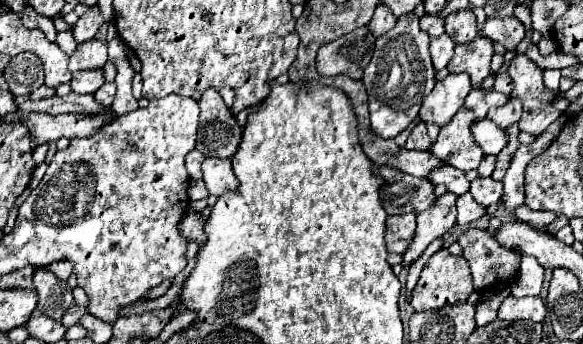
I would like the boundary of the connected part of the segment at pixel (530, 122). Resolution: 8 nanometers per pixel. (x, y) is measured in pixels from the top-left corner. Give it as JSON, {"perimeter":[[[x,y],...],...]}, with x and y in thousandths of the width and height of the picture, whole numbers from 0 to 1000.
{"perimeter":[[[883,157],[883,169],[877,174],[877,186],[870,198],[870,215],[880,238],[880,267],[873,273],[873,285],[897,297],[897,384],[907,384],[918,395],[935,384],[935,372],[969,326],[973,285],[966,279],[966,267],[955,267],[949,279],[949,262],[942,262],[931,244],[928,198],[914,174],[907,174],[901,157]]]}

